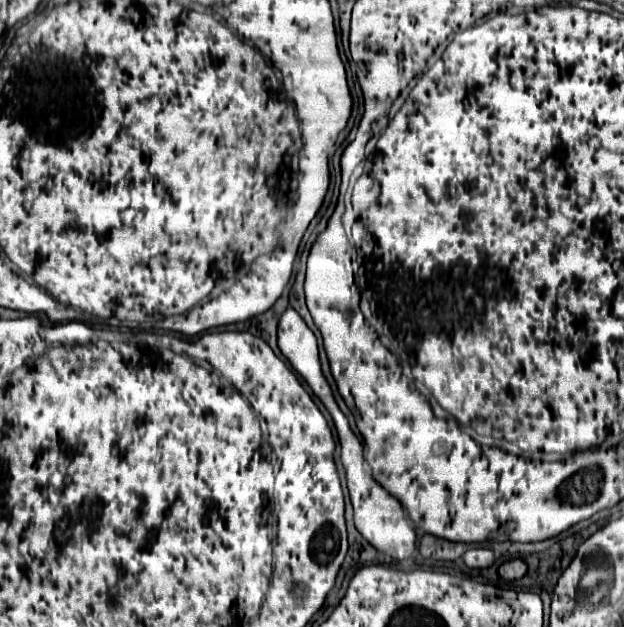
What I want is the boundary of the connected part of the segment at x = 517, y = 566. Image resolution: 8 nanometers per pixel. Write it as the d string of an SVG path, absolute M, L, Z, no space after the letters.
M512 559L512 561L506 561L500 565L498 573L502 579L508 579L508 581L514 581L514 579L520 579L524 573L526 573L528 565L522 561L522 559Z

